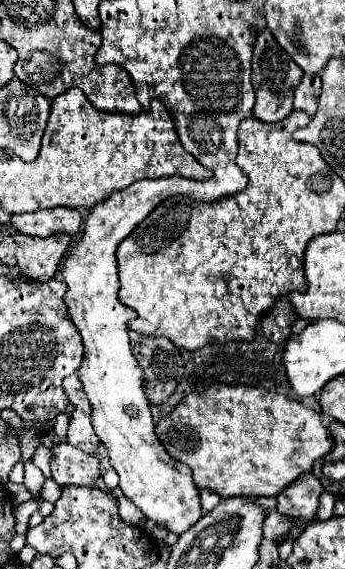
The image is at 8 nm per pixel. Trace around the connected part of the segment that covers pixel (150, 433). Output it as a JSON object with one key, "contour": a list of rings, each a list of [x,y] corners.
{"contour":[[[140,180],[116,194],[110,194],[108,200],[94,206],[84,222],[82,240],[64,262],[64,282],[68,284],[64,302],[68,304],[70,318],[84,340],[86,350],[78,374],[92,406],[94,430],[108,448],[110,466],[120,476],[118,488],[148,520],[166,528],[170,534],[182,534],[202,516],[200,490],[192,482],[190,468],[168,456],[154,434],[154,420],[142,388],[144,382],[140,366],[128,344],[126,322],[136,318],[136,310],[120,302],[116,262],[118,244],[160,202],[174,194],[176,180]]]}

